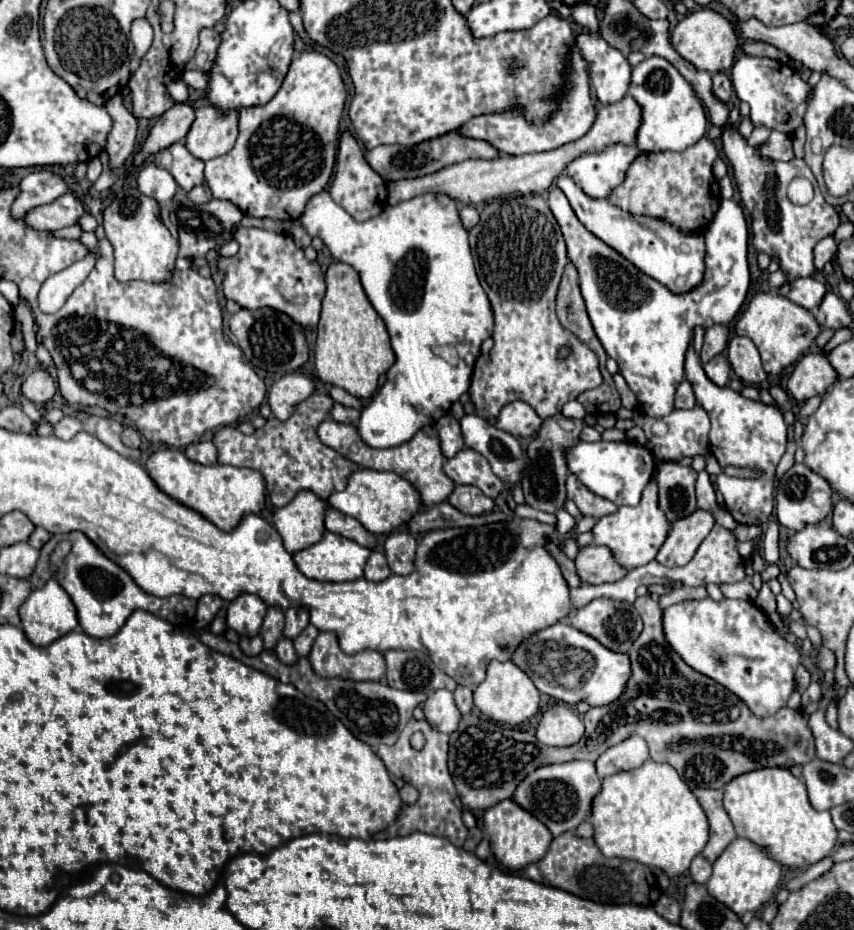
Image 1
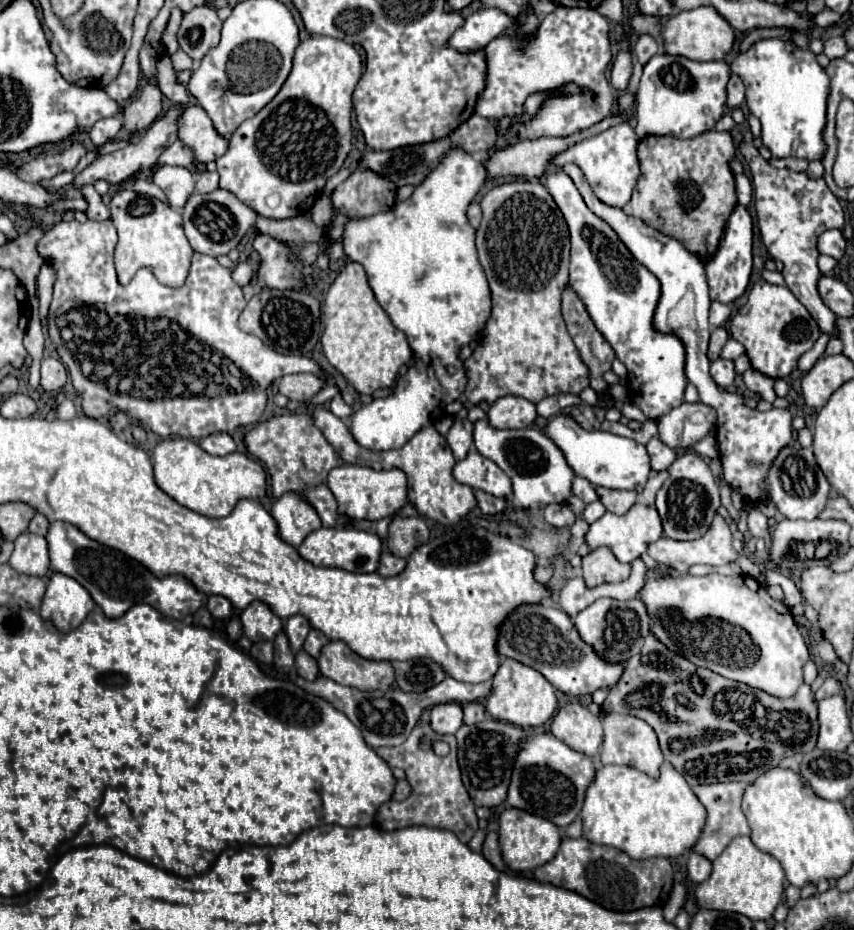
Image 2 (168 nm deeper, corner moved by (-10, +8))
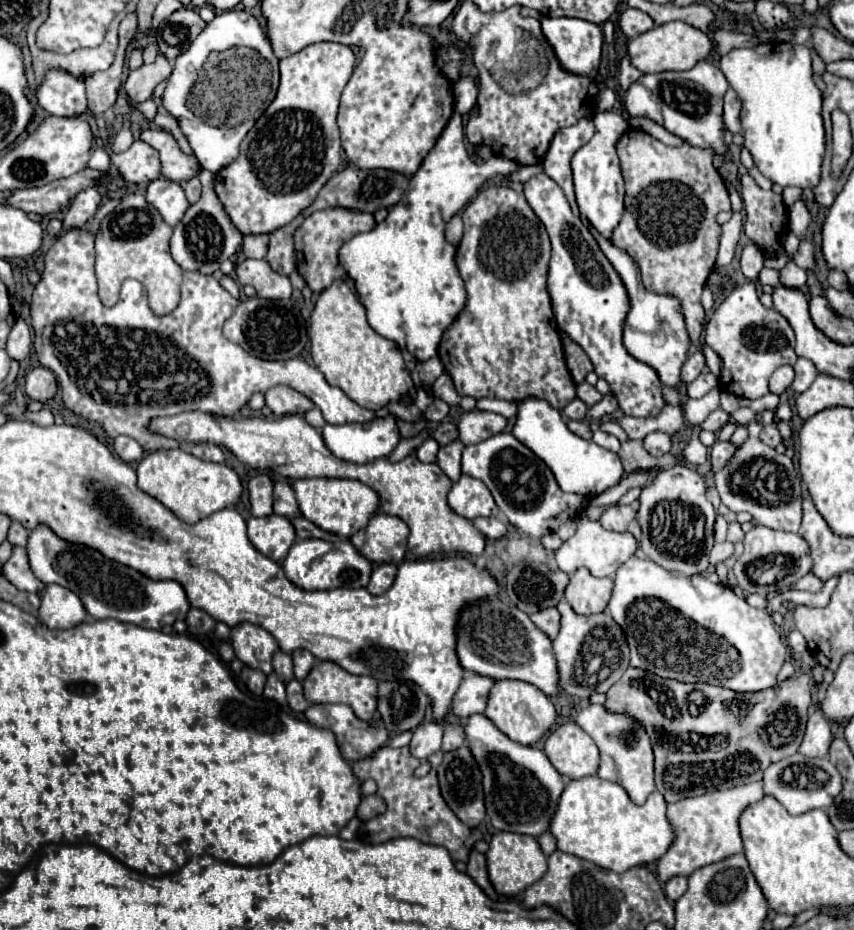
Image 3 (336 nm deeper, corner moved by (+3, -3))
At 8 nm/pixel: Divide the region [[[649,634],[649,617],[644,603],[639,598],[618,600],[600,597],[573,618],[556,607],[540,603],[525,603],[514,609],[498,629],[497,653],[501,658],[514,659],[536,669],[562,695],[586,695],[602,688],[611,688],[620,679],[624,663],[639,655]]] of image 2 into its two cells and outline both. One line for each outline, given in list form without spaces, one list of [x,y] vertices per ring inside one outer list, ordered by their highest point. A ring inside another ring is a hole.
[[[600,597],[594,603],[588,605],[586,609],[580,611],[573,617],[574,627],[582,641],[586,642],[596,654],[600,655],[608,663],[626,663],[631,657],[639,655],[644,646],[646,636],[649,634],[649,617],[644,603],[639,598],[618,600],[611,597]]]
[[[525,603],[514,609],[498,629],[497,653],[536,669],[562,695],[586,695],[611,688],[620,679],[624,664],[608,663],[586,642],[574,627],[573,618],[556,607]]]

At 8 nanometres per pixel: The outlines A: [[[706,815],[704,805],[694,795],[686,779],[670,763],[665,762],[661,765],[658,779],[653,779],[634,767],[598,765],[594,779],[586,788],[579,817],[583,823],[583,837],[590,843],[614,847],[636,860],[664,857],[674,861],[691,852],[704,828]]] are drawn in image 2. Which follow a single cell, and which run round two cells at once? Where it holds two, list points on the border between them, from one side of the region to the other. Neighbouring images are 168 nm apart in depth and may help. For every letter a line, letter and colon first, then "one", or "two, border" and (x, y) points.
A: one

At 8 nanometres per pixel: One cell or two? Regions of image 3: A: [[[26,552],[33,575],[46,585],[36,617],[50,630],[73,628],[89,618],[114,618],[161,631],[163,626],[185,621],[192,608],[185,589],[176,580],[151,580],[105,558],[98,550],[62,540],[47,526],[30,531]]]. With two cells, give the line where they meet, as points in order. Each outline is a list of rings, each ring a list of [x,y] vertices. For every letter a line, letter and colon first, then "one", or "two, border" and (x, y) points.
A: two, border (45, 584), (58, 583), (70, 589), (80, 600), (89, 617)

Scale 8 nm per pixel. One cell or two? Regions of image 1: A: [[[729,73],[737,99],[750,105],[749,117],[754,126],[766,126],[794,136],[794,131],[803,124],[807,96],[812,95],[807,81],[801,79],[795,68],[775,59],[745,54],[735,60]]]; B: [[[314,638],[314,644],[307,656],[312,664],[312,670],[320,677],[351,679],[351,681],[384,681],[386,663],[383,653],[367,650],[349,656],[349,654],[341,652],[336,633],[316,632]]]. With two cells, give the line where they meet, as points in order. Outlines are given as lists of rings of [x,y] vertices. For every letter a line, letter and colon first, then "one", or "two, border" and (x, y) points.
A: one
B: one

